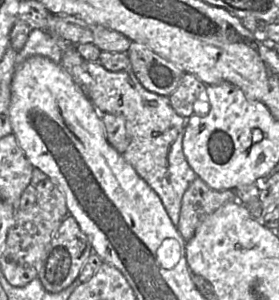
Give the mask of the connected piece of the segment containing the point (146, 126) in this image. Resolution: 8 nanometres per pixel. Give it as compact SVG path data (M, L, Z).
M83 60L80 87L101 113L111 113L125 120L129 144L124 159L160 197L171 221L178 225L183 195L198 176L183 153L183 137L188 118L173 109L170 96L144 88L132 69L109 71L101 63Z

